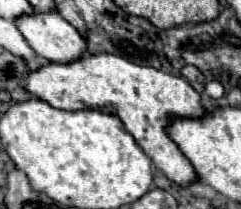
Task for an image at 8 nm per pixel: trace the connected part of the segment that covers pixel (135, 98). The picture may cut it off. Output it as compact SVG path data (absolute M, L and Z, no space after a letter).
M87 54L87 56L81 56L81 58L71 60L71 62L63 62L63 64L61 62L49 62L37 70L27 72L25 74L25 90L29 94L33 94L35 98L51 104L53 108L61 108L61 110L91 108L91 110L99 110L99 112L117 116L123 122L125 130L133 136L137 146L155 162L155 166L159 170L165 172L165 176L169 180L173 180L179 186L187 186L189 182L197 180L191 162L183 156L183 152L177 148L177 144L165 132L165 128L169 124L169 114L183 116L183 118L203 116L203 106L199 104L199 94L191 88L191 84L183 76L173 76L173 74L161 72L161 70L151 68L151 66L139 66L139 64L133 64L133 62L129 62L121 56L115 56L115 54Z

